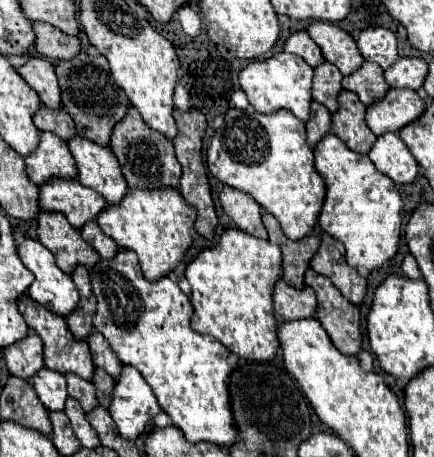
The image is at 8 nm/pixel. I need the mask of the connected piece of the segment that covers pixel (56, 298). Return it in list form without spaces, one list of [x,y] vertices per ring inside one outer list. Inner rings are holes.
[[[25,237],[17,245],[17,255],[23,259],[23,265],[35,275],[35,281],[29,287],[31,299],[49,307],[57,315],[67,315],[77,305],[77,289],[71,275],[63,273],[53,253],[41,245],[37,239]]]

